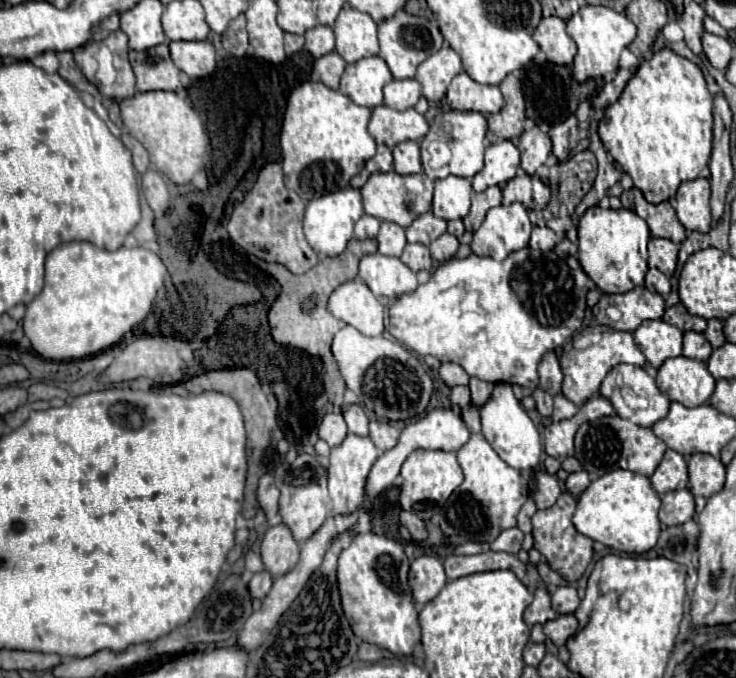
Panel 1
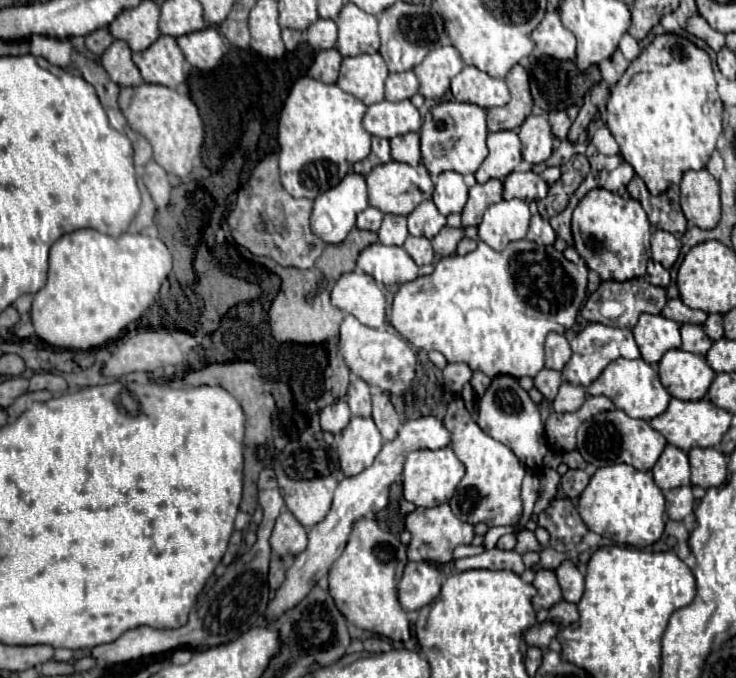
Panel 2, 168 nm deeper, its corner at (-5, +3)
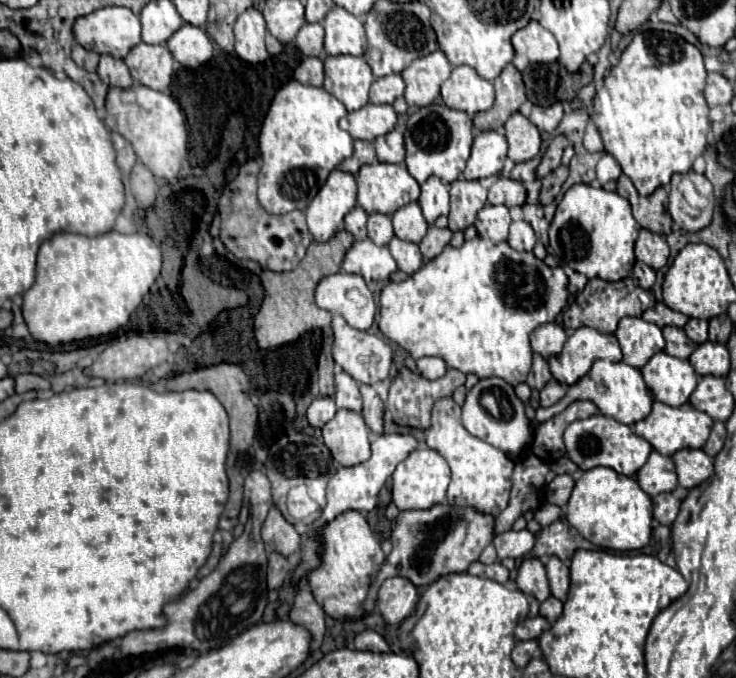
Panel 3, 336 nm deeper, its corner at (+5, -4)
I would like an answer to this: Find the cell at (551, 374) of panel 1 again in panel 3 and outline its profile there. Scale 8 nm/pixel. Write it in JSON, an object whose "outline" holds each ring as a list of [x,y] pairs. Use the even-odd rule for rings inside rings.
{"outline":[[[549,323],[549,325],[537,327],[531,333],[531,347],[543,359],[549,359],[549,357],[557,357],[561,353],[565,339],[567,339],[567,333],[557,323]]]}

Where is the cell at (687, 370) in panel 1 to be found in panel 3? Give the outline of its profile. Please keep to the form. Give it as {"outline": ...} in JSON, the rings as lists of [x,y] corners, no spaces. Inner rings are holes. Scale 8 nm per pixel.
{"outline":[[[665,351],[653,355],[641,369],[655,401],[681,407],[695,391],[699,377],[687,359],[677,359]]]}

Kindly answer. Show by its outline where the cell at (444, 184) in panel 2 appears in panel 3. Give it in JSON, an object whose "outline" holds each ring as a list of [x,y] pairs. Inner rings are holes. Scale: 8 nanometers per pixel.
{"outline":[[[429,177],[423,185],[421,185],[421,195],[419,195],[419,205],[423,209],[423,215],[427,219],[429,225],[435,223],[435,219],[439,215],[447,215],[449,213],[449,187],[445,183],[441,183],[439,177]]]}

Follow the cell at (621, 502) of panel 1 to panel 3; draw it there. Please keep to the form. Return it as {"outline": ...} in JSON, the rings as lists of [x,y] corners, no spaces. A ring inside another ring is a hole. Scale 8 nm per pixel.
{"outline":[[[597,467],[583,473],[583,477],[575,483],[565,515],[569,525],[575,527],[581,537],[603,549],[637,551],[651,539],[651,497],[639,487],[633,477],[619,475],[609,467]]]}

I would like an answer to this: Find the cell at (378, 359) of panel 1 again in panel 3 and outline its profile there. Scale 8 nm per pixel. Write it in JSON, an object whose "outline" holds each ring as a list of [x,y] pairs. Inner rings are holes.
{"outline":[[[341,315],[333,317],[333,333],[335,333],[335,343],[333,343],[333,359],[335,363],[349,373],[357,383],[373,385],[377,381],[385,381],[391,373],[393,367],[393,351],[391,347],[377,335],[359,331],[347,325],[347,321]]]}

